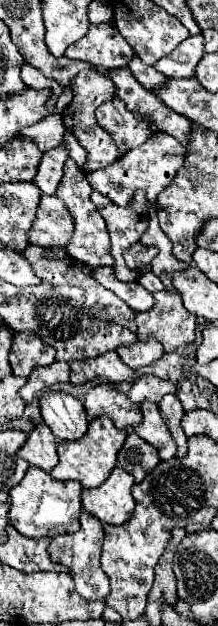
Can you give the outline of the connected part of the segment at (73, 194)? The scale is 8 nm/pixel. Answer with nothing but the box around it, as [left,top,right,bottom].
[55,159,113,267]

